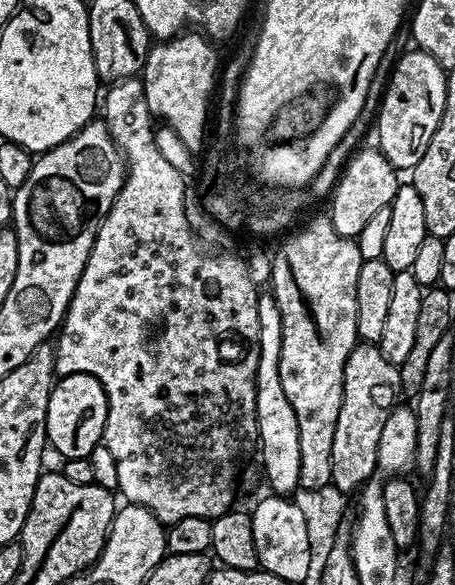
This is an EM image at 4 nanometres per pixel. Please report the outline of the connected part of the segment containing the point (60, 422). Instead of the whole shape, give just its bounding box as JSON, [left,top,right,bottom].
[46,372,108,460]

